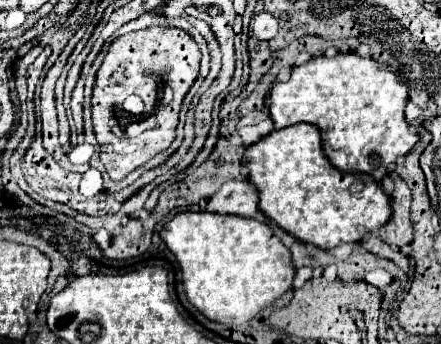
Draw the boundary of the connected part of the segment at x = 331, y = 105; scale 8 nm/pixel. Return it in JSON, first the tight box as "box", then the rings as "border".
{"box":[268,52,418,180],"border":[[[356,52],[336,54],[334,58],[316,56],[294,66],[286,82],[274,82],[268,108],[276,128],[308,122],[320,128],[324,152],[342,172],[364,172],[382,180],[394,170],[398,156],[408,154],[418,136],[410,132],[404,120],[408,86],[374,58],[362,58]]]}

